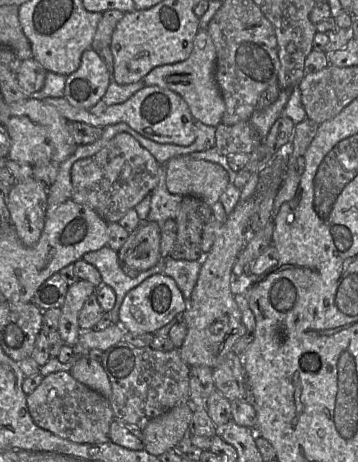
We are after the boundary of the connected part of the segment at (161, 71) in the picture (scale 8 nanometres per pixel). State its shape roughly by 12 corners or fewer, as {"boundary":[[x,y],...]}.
{"boundary":[[207,29],[186,60],[142,81],[176,92],[194,119],[217,127],[226,107]]}

